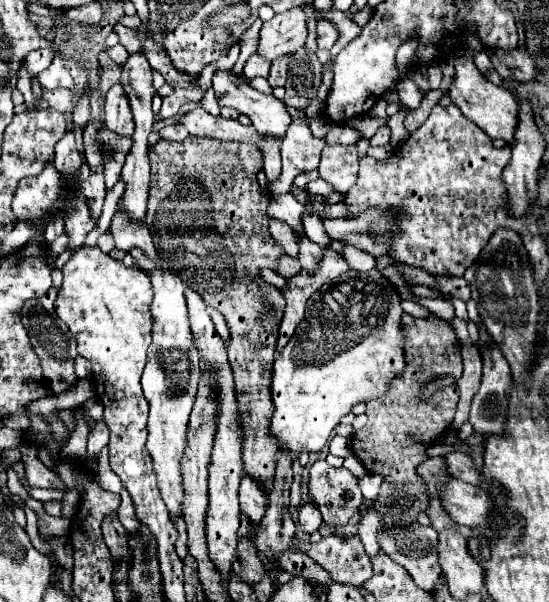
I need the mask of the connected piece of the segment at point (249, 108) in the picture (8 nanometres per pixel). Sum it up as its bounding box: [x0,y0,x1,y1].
[212,69,290,137]

